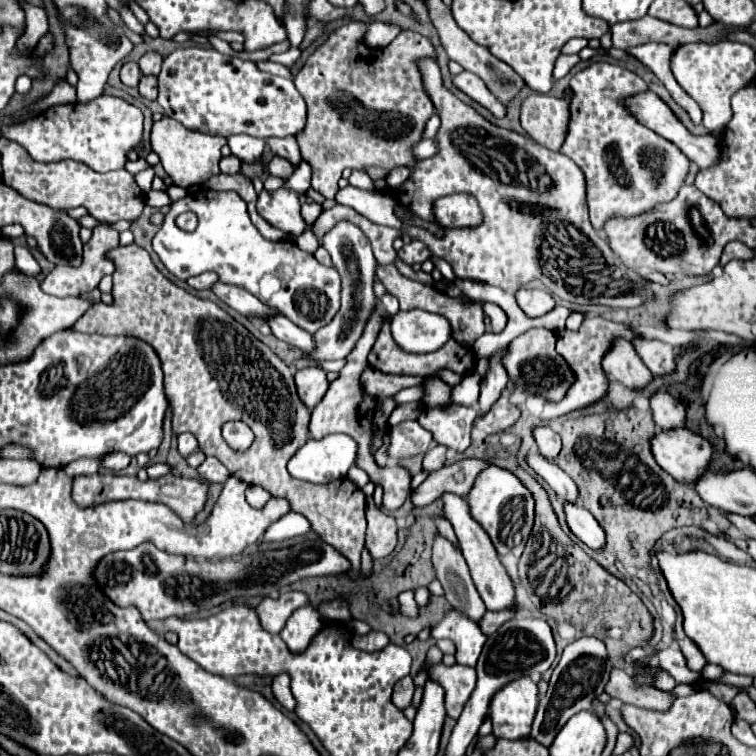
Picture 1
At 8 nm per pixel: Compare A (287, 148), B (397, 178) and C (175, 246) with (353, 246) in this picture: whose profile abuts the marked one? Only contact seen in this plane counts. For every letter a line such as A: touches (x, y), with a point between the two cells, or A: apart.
A: apart
B: apart
C: touches (340, 287)

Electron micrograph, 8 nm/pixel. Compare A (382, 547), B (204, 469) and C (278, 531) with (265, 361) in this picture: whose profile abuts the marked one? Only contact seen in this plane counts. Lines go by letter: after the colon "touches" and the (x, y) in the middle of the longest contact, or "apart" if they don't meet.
A: touches (366, 522)
B: touches (220, 462)
C: touches (304, 517)

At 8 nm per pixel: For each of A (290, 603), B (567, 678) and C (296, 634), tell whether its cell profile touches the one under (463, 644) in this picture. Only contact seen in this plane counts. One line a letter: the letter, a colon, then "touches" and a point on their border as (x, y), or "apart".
A: apart
B: apart
C: apart

